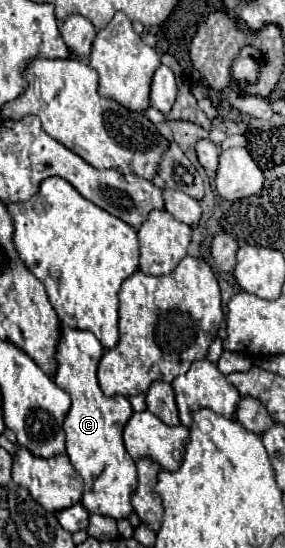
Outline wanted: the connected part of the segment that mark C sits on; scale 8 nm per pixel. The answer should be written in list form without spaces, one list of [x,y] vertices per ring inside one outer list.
[[[62,327],[62,339],[56,353],[58,371],[56,371],[54,383],[60,389],[68,391],[72,397],[72,409],[64,421],[66,453],[74,469],[84,479],[82,505],[88,509],[88,513],[98,513],[98,515],[120,521],[130,517],[132,513],[130,497],[134,489],[138,487],[134,459],[128,455],[122,441],[124,425],[128,423],[134,411],[126,397],[122,395],[106,397],[100,391],[100,385],[96,379],[96,367],[100,363],[102,353],[104,353],[104,347],[90,331]]]

